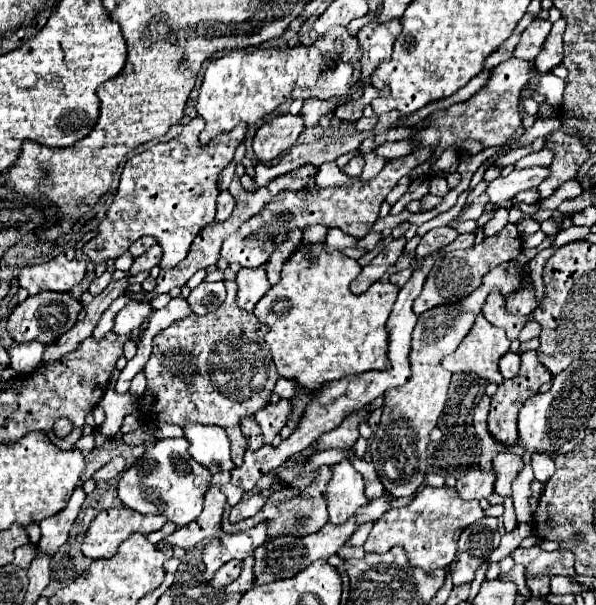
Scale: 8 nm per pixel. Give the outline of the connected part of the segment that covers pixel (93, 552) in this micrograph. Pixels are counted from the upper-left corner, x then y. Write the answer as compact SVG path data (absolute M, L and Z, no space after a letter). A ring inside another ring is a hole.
M127 507L101 511L89 525L83 539L83 553L89 559L107 559L113 557L121 541L131 533L153 533L167 523L165 515L141 515Z

